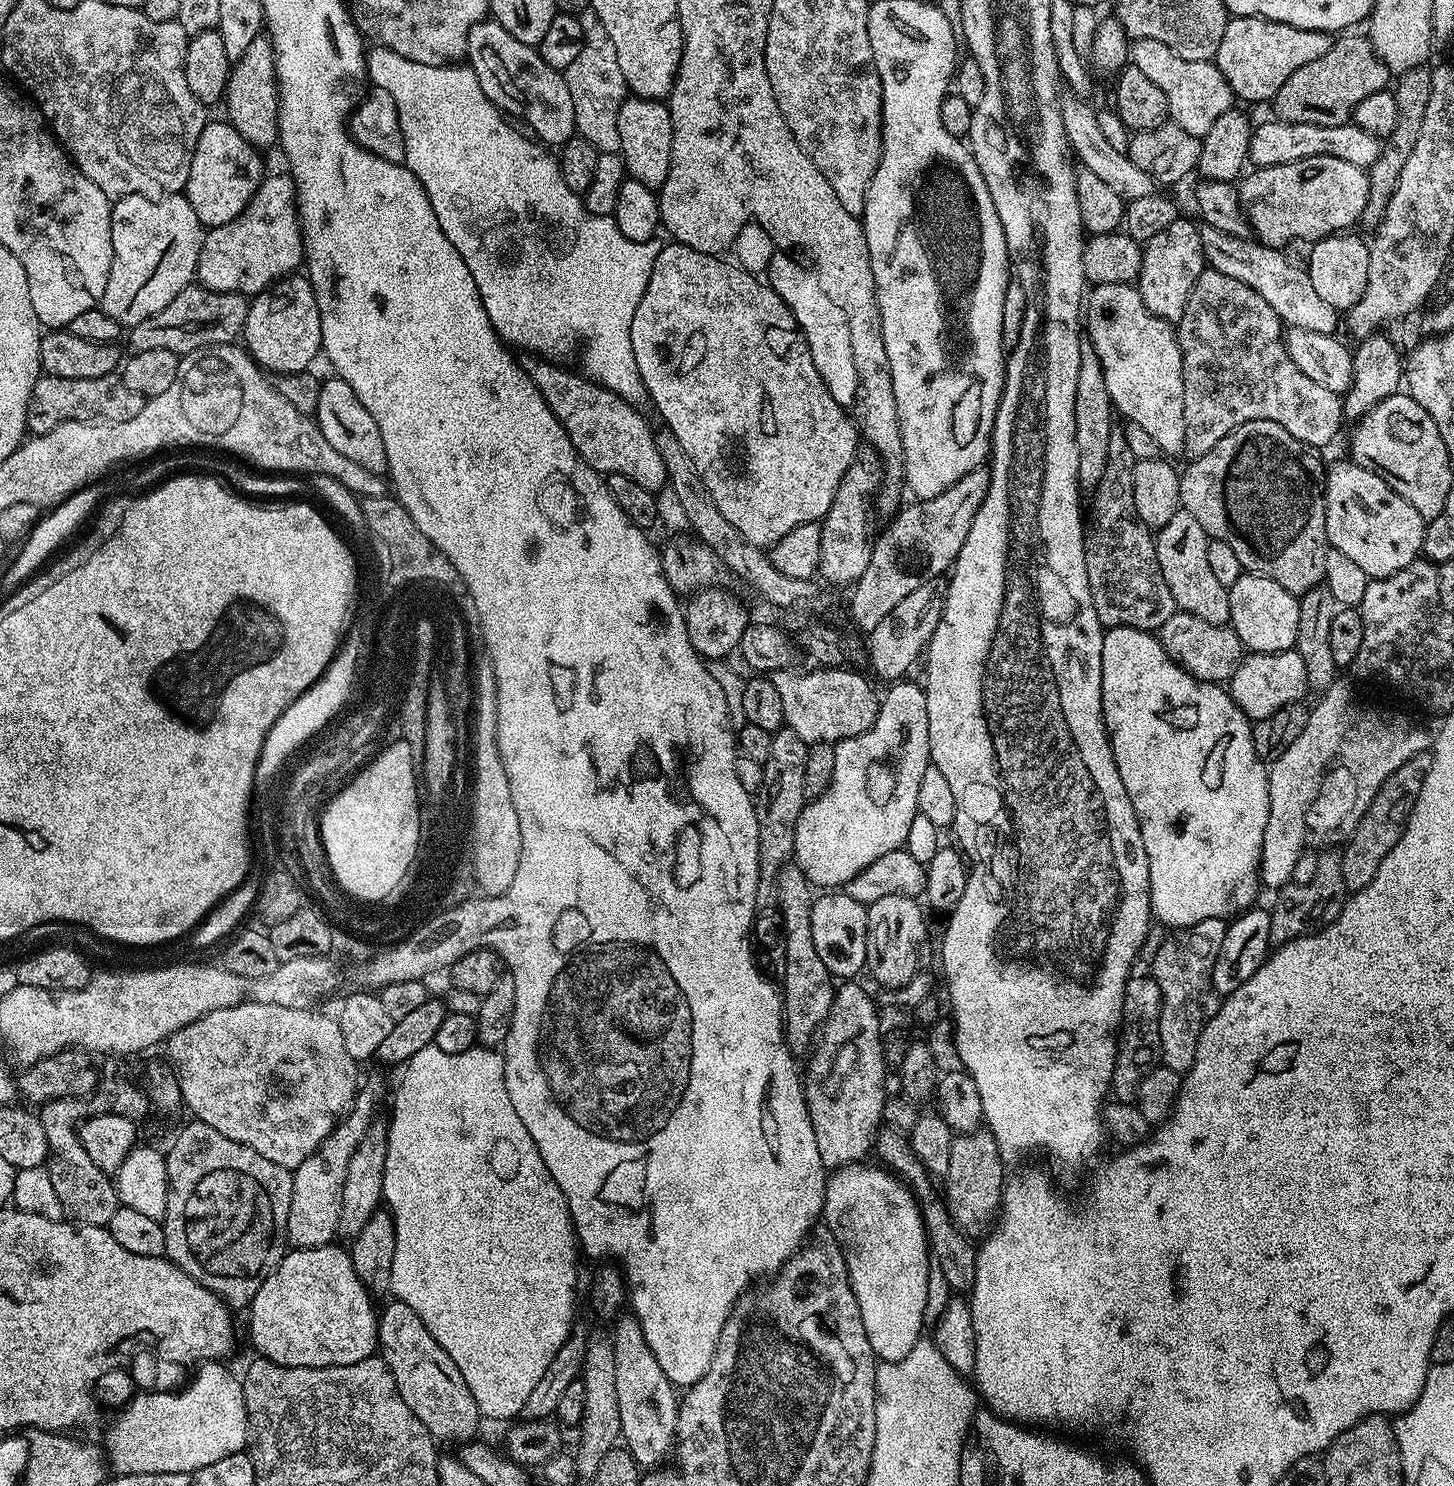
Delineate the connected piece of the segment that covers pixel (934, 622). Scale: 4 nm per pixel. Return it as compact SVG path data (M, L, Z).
M929 582L900 600L890 614L884 616L868 634L868 664L887 682L899 681L908 674L912 664L925 653L928 642L944 613L945 595L937 583Z

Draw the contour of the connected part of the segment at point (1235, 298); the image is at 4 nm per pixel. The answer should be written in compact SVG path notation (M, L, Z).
M1205 267L1198 282L1194 282L1194 290L1178 322L1178 335L1184 359L1185 457L1195 458L1206 454L1238 426L1259 420L1278 422L1286 434L1298 438L1298 442L1309 449L1324 448L1339 434L1340 423L1346 420L1341 393L1318 386L1314 378L1308 378L1294 364L1282 339L1280 317L1265 298L1250 286L1212 267Z

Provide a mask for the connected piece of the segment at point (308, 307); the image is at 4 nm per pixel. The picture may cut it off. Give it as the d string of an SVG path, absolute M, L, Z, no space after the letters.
M307 275L285 276L271 288L251 297L242 340L248 355L265 373L295 376L298 372L308 372L316 355L319 357L322 352L322 322Z

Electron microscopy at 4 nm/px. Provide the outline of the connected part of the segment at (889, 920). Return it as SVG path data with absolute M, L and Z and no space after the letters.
M890 894L867 905L868 941L866 942L867 975L872 975L884 988L905 988L913 978L929 967L928 959L934 956L934 940L928 937L928 924L924 921L925 909L914 896Z

